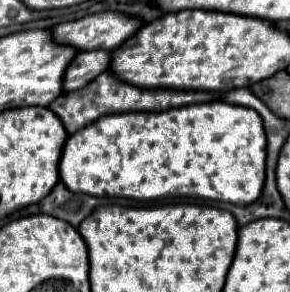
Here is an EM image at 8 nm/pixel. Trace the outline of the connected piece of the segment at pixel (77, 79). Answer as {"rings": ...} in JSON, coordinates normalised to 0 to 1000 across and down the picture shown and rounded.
{"rings":[[[290,175],[255,195],[221,257],[221,312],[255,312],[269,298],[297,298],[310,271],[372,243],[386,216],[386,175]]]}

